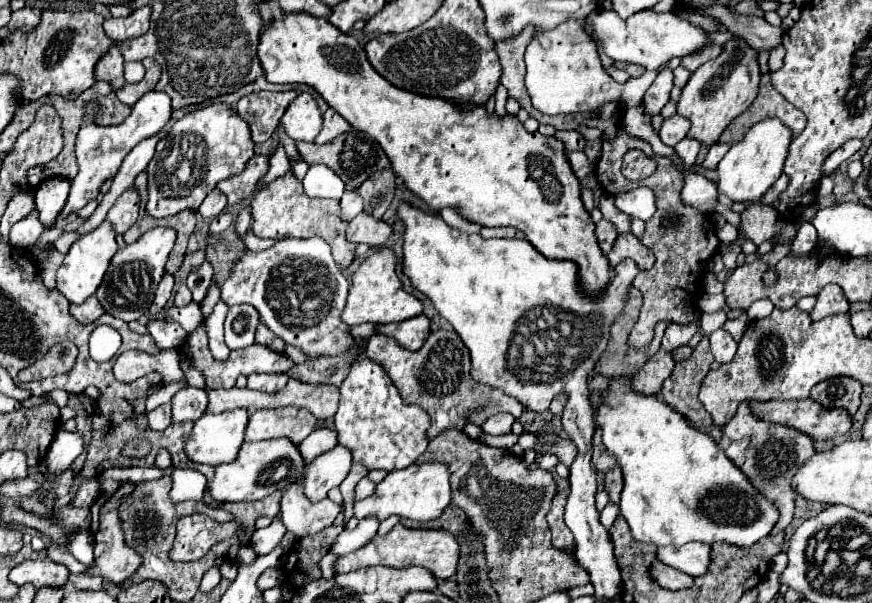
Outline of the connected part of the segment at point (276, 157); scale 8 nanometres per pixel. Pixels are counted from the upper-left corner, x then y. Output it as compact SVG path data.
M280 143L277 147L277 152L270 157L268 172L258 182L258 186L267 185L278 177L286 174L286 172L290 170L290 164L291 161L284 151L283 145Z

